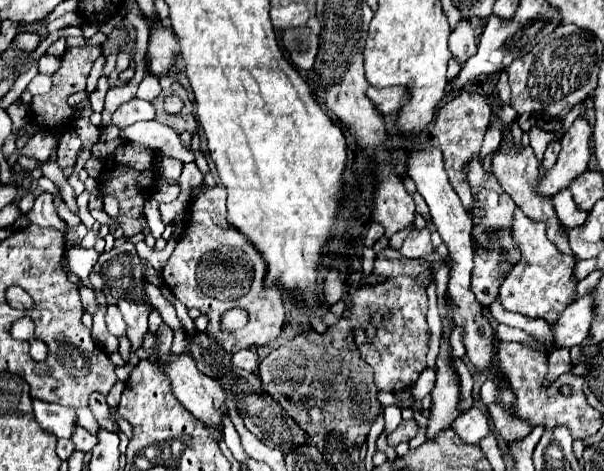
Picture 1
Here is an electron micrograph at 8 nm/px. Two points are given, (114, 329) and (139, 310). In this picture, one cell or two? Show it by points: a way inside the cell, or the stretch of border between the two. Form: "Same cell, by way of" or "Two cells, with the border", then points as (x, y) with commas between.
Two cells, with the border (115, 302), (117, 304), (117, 307), (119, 308), (119, 311), (122, 313), (122, 316), (124, 317), (126, 323), (126, 336)

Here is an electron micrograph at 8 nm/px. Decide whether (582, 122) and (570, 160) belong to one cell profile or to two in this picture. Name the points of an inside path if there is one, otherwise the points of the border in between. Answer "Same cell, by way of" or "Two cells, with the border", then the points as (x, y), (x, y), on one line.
Same cell, by way of (575, 159)

